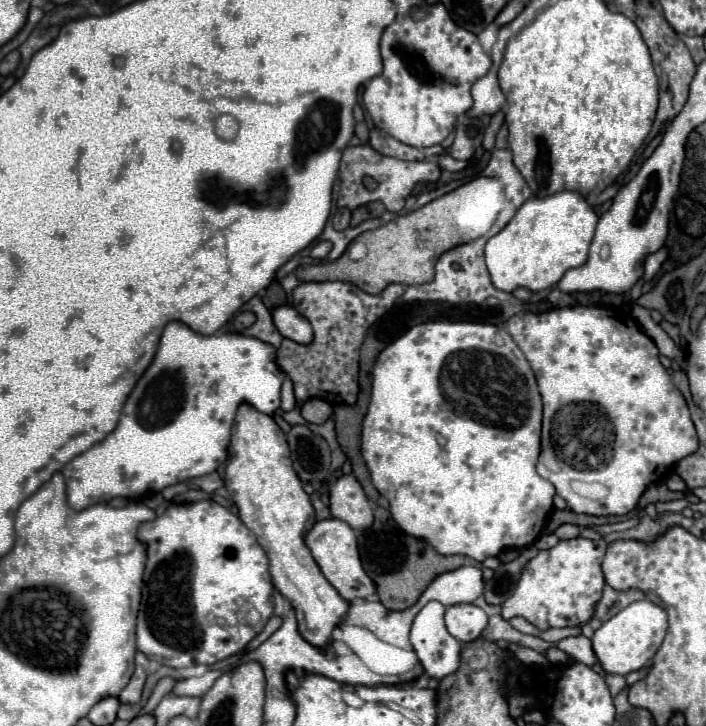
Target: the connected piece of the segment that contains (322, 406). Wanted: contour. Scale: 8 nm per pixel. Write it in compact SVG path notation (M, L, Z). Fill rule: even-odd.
M312 398L312 400L308 400L306 404L302 404L300 412L302 412L302 416L304 416L308 422L312 422L312 424L322 424L322 422L326 422L326 420L332 416L332 406L330 406L328 402L320 400L320 398Z

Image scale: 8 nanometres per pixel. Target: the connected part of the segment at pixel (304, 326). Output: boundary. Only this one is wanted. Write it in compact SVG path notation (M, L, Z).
M280 306L272 312L274 324L280 330L284 338L290 338L298 344L310 344L312 342L312 324L304 320L292 306Z

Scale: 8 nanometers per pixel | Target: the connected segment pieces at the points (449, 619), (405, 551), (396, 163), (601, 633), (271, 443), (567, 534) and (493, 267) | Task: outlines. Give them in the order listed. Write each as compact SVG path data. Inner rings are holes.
M474 604L450 606L446 608L446 628L460 642L472 642L486 628L486 612Z
M378 506L374 510L374 516L376 516L376 520L374 520L372 528L358 536L358 546L360 546L364 570L376 582L380 602L388 610L410 608L412 604L416 604L420 594L438 574L456 570L466 564L464 556L440 556L428 542L416 540L416 538L408 536L406 532L402 532L400 526L390 518L390 512L386 508Z
M368 144L362 146L348 146L342 152L342 164L340 164L340 196L338 196L338 206L348 206L348 208L358 208L362 204L380 200L386 204L390 212L398 212L404 208L404 202L412 188L418 182L436 182L440 178L440 168L438 164L430 162L404 162L398 158L384 156L370 148ZM364 178L372 178L378 186L374 190L364 186Z
M638 600L602 624L592 638L592 648L598 656L598 662L604 666L608 674L630 674L646 666L656 650L660 648L664 636L668 632L668 616L664 608L652 604L652 600Z
M248 404L238 408L222 478L230 498L238 508L240 520L256 534L260 546L268 554L272 584L294 608L298 632L304 636L304 640L308 640L308 644L316 644L316 648L328 648L332 630L344 622L348 602L324 578L304 542L312 522L316 522L316 512L310 496L304 492L302 482L296 476L296 470L292 468L284 432L270 416Z
M562 524L558 530L556 530L556 536L560 540L570 540L570 538L576 538L580 534L580 528L574 526L574 524Z
M556 192L544 198L530 198L522 204L508 226L486 244L486 266L498 290L512 292L524 286L532 292L552 288L566 270L578 268L588 258L598 214L580 192Z

